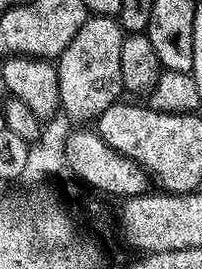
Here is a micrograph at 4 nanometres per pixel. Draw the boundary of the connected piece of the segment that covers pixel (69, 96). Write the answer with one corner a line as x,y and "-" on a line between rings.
91,16
85,24
81,24
81,28
77,28
77,36
69,40
69,48
59,55
59,105
62,113
67,113
75,124
94,123
105,108
124,97
121,80
121,44
124,37
125,31
115,18

